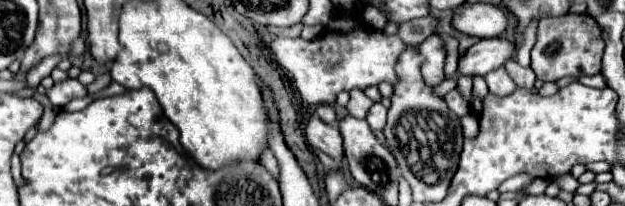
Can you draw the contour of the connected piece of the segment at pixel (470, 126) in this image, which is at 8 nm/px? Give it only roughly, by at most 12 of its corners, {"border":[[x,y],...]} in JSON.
{"border":[[467,114],[461,118],[463,134],[477,136],[477,116]]}

